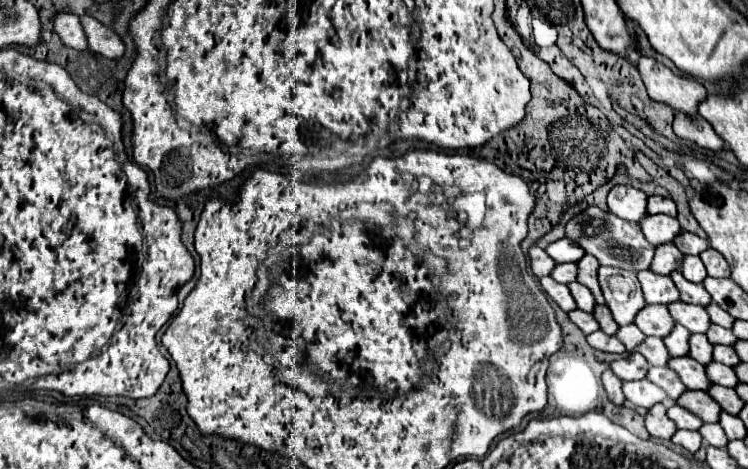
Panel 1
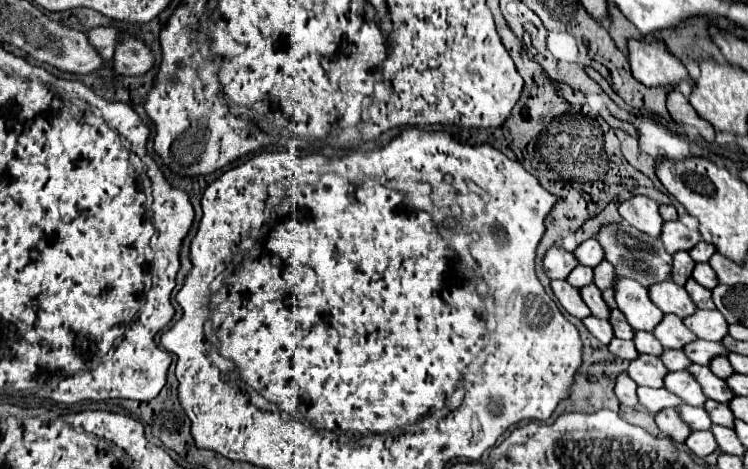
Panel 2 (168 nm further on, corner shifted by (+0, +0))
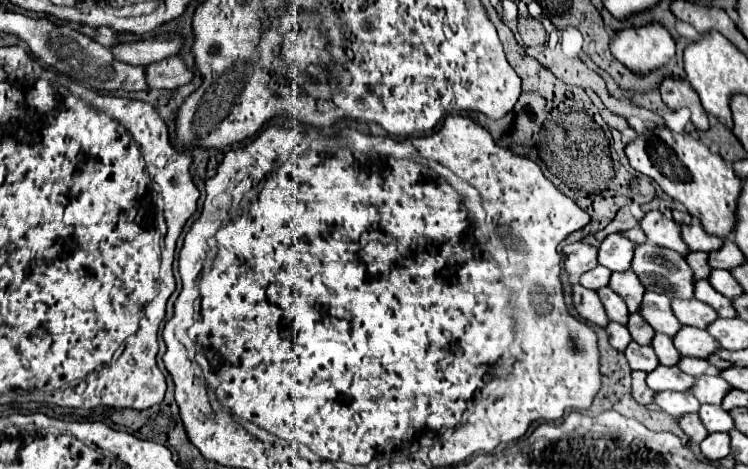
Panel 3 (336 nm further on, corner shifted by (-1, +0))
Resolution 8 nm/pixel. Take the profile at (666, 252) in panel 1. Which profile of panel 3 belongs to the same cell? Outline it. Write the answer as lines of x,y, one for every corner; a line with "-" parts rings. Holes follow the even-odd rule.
688,253
684,259
688,259
688,265
692,267
692,273
698,279
706,279
710,275
710,267
708,267
708,253

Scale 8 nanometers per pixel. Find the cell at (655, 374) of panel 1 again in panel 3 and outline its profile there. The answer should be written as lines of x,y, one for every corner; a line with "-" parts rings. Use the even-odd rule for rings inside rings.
700,375
696,377
696,387
692,387
692,395
696,395
696,399
700,403
714,403
720,405
722,397
732,389
732,385
728,385
720,375

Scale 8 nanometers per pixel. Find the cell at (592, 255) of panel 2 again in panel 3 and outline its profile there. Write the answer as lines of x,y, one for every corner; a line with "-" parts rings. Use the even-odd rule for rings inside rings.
612,233
598,247
598,263
608,267
610,271
630,269
632,251
634,251
634,243
632,241
624,239
618,233

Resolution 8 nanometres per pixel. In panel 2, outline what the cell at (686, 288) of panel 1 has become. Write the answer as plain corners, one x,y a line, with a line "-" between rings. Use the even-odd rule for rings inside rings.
689,279
685,285
687,293
691,295
691,299
695,301
695,305
699,309
715,309
715,303
711,301
711,291
707,291
705,287
701,287
695,279

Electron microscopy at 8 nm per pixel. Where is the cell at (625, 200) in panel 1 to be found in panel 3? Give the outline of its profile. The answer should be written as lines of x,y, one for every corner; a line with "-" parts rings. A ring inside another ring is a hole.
658,209
648,211
642,219
640,219
640,227
646,233
648,241
660,247
668,247
678,251
680,255
690,253
690,249
684,245
682,237
680,237
680,225
674,223
672,217
660,213

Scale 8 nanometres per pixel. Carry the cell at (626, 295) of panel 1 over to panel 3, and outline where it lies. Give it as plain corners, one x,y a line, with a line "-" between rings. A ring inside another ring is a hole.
646,291
642,305
640,305
640,315
644,315
644,321
656,333
664,333
664,335
672,337
680,329
680,323
670,309
670,297
668,295

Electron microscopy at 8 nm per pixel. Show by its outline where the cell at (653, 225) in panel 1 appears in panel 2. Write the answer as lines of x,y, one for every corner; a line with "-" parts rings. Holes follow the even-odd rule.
667,221
663,225
661,241
667,247
667,253
673,255
677,251
691,251
701,241
701,235
699,231
687,229
681,221

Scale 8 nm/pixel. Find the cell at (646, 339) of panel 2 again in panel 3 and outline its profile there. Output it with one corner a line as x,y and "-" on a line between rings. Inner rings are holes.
656,333
652,339
652,349
656,351
656,357
662,365
676,365
680,359
680,353
676,351
676,347
672,345
672,339
668,335
660,335

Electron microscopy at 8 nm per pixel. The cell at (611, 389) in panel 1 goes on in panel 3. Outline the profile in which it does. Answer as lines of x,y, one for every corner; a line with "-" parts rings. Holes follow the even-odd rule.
632,371
632,397
634,397
634,401
640,403
640,405
652,403
652,395
654,395
654,393
646,387
644,377
646,377
644,371

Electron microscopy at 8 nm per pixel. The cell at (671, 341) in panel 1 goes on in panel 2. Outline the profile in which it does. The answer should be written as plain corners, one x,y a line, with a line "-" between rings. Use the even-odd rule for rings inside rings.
697,339
695,343
691,343
691,347
685,347
683,351
687,353
687,357
693,363
705,365
705,367
709,367
715,357
719,357
719,355
727,357
729,355
729,349
723,343
711,343
711,341
703,341
703,339

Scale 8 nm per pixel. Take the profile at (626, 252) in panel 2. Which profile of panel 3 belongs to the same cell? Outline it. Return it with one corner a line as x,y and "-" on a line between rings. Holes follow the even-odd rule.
648,241
636,245
630,269
638,275
640,283
648,291
664,293
668,297
692,299
692,271
684,257
672,249
664,249

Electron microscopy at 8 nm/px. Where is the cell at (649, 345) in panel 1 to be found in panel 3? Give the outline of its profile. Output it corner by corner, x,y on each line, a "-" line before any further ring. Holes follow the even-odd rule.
680,357
678,367
684,373
692,375
692,377
698,377
698,375
718,375
720,373
716,367
708,365
706,359
696,359
696,357

